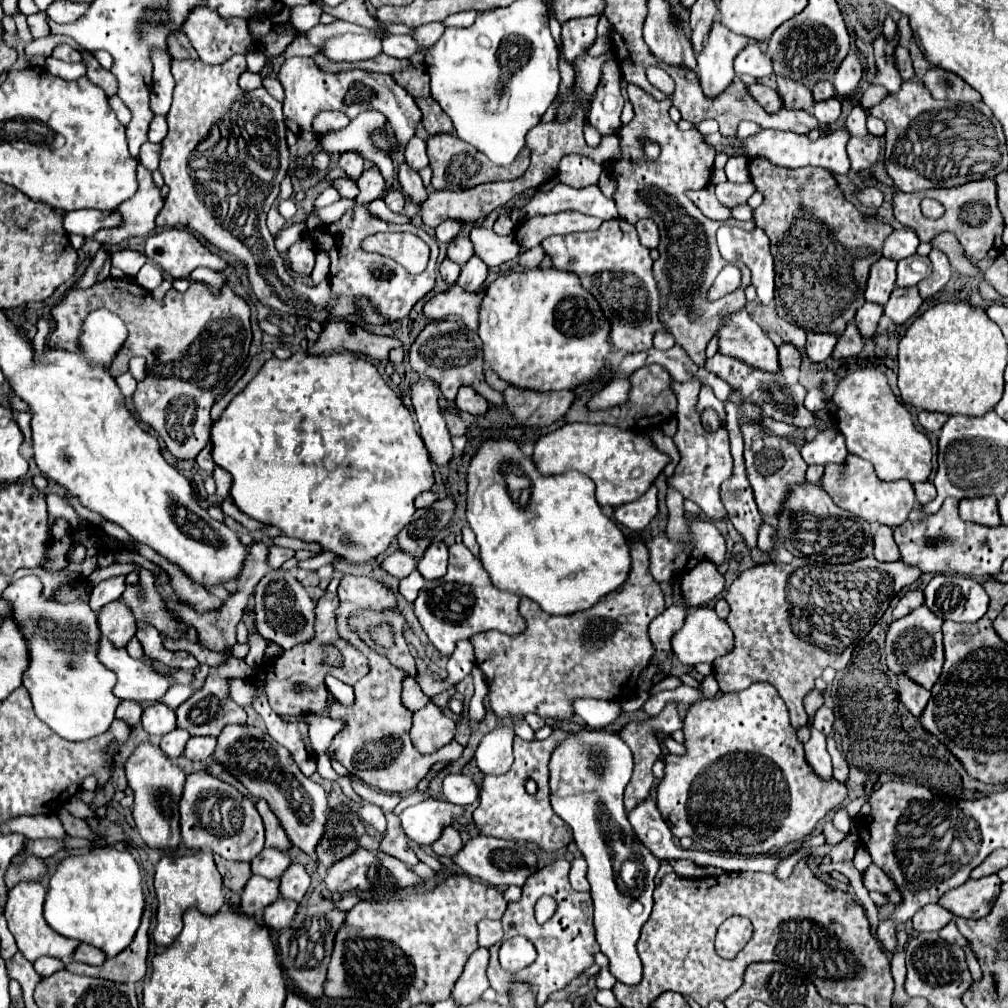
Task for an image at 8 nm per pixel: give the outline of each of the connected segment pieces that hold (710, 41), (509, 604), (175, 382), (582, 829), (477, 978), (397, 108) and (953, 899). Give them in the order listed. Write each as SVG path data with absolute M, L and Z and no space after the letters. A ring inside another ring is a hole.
M715 18L711 32L705 38L703 50L697 56L697 62L699 62L697 74L699 74L703 92L707 96L719 94L723 86L733 82L735 78L733 60L749 42L751 40L747 36L739 36L731 32L727 26L721 24L719 18Z
M453 544L449 548L447 574L439 580L425 582L417 600L413 602L413 608L435 648L441 654L451 656L459 640L471 638L479 632L499 630L503 634L521 634L525 622L517 612L517 604L519 596L513 592L497 590L491 584L489 574L483 570L481 560L477 560L465 544Z
M109 278L85 290L71 290L51 316L55 328L47 338L51 348L77 350L77 336L89 312L105 308L115 312L127 326L129 338L119 350L109 368L113 376L127 372L133 356L147 360L147 378L137 384L133 404L141 422L149 424L167 444L167 450L177 460L191 460L209 444L209 410L217 398L223 396L231 376L243 366L251 344L251 310L249 304L225 288L217 294L207 284L193 282L187 292L171 288L163 302L155 302L151 292L141 288L141 296L133 294L133 282ZM203 346L203 352L201 352Z
M581 730L581 732L571 732L569 738L561 740L549 760L549 788L551 788L551 806L555 810L555 814L559 818L563 818L575 836L575 844L581 850L583 858L589 864L589 882L591 882L591 896L593 896L593 906L595 906L595 930L597 930L597 942L601 946L601 952L609 958L609 972L627 986L635 986L641 982L643 978L643 966L641 960L637 956L635 944L639 940L639 932L641 926L647 922L649 914L651 914L651 906L653 906L653 888L655 888L655 874L659 870L661 860L657 856L653 856L637 838L635 832L627 820L627 812L623 808L623 790L632 776L634 761L631 758L629 748L625 746L625 742L619 738L617 730ZM601 816L609 816L609 832L603 832L603 822ZM611 840L621 840L623 844L633 844L631 854L635 854L635 864L643 866L647 872L639 872L641 876L635 878L635 882L631 886L627 886L619 874L613 870L613 860L615 860L615 852L611 848Z
M477 948L471 954L471 958L469 958L459 982L455 984L453 994L451 994L459 1002L459 1006L475 1002L489 988L487 964L489 964L489 950Z
M287 58L279 70L279 80L285 88L283 112L287 120L287 128L299 138L301 131L309 131L315 137L319 134L312 127L316 114L323 110L339 110L347 114L351 120L363 110L379 110L387 116L391 132L395 134L397 144L407 144L415 134L417 122L421 122L421 110L411 100L401 86L397 86L389 74L365 72L365 70L343 70L343 72L325 72L321 70L313 58ZM313 104L313 106L311 106Z
M997 874L979 880L969 878L963 886L949 890L939 898L939 906L961 918L983 918L989 914L995 898L999 896L1001 880Z

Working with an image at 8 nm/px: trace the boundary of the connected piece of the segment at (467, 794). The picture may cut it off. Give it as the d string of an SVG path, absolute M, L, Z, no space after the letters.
M449 774L445 776L445 798L453 804L473 804L479 796L477 784L465 774Z

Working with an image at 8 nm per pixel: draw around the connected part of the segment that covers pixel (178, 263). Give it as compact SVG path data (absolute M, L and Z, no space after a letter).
M183 228L151 234L145 242L145 256L173 278L187 278L199 266L213 270L223 270L227 266L223 258L209 252L189 230Z

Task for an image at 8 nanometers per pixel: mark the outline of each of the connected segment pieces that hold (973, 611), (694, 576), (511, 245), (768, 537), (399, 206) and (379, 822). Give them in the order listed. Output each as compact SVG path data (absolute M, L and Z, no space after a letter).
M937 574L925 586L925 606L941 620L977 622L985 616L989 596L983 586L967 576Z
M701 562L685 576L681 576L681 598L689 608L697 608L719 596L723 592L723 584L725 580L719 570L711 566L711 562Z
M473 226L469 238L475 246L475 254L487 266L501 266L503 262L509 262L519 256L519 244L515 236L499 236L483 226Z
M765 520L765 522L759 526L757 548L759 548L763 554L769 554L769 552L773 550L773 540L775 540L775 528Z
M391 188L391 190L389 190L389 194L385 196L385 204L389 206L389 210L391 210L391 212L401 214L401 212L403 212L403 204L405 204L405 196L403 196L403 192L399 192L399 190Z
M367 803L357 811L357 814L362 821L374 827L381 834L385 834L387 821L382 810L378 806Z

